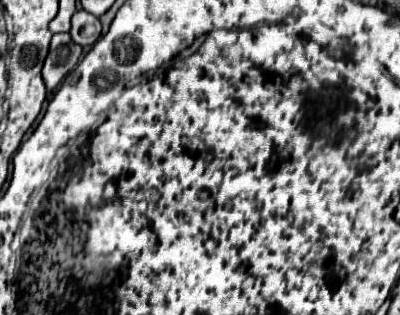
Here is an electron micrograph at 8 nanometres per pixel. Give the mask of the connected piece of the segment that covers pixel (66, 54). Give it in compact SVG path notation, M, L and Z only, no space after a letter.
M69 33L53 35L51 47L43 65L43 81L49 91L53 91L67 77L67 73L77 65L79 55L81 55L81 45L77 45L69 37Z

